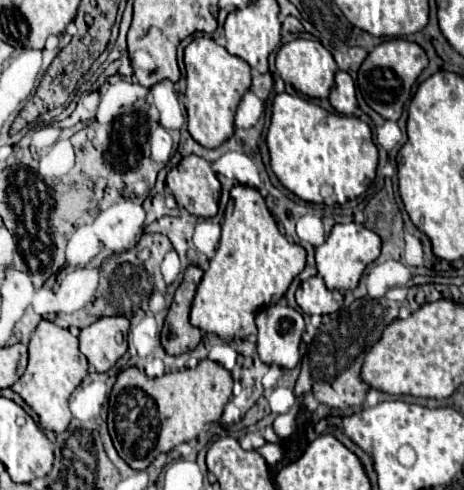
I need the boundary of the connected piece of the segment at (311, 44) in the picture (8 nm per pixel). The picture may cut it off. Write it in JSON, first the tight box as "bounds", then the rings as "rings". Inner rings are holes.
{"bounds":[276,39,338,99],"rings":[[[294,39],[282,45],[276,55],[276,69],[278,69],[278,75],[284,81],[288,81],[298,93],[306,97],[318,97],[318,99],[328,97],[330,87],[334,85],[334,75],[338,71],[332,53],[324,49],[320,41],[310,41],[310,39]]]}

